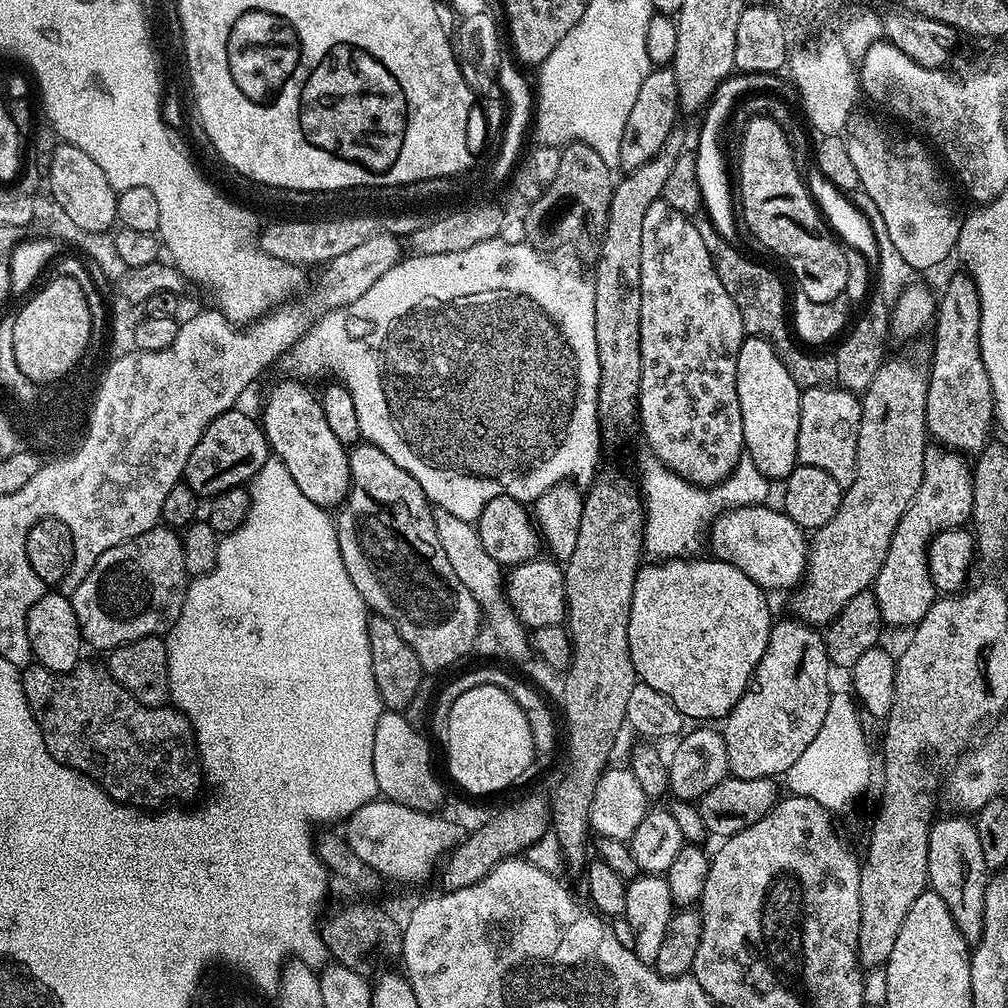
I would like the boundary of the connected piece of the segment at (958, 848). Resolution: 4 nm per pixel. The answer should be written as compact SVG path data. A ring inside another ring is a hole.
M952 815L956 816L948 816L945 820L937 819L928 835L928 883L931 891L936 892L942 898L942 902L946 902L946 906L950 910L950 914L964 939L969 942L975 942L979 940L982 934L982 926L984 925L984 892L988 889L990 876L984 866L982 845L978 842L978 830L975 823L967 815Z

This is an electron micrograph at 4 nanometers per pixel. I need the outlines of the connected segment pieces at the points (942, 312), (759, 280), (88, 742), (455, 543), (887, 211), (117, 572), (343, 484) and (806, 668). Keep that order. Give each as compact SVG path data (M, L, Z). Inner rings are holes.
M952 276L944 293L939 293L934 317L936 341L928 374L926 422L928 435L937 445L961 454L979 454L989 443L988 431L994 428L996 404L992 400L990 378L980 349L980 299L971 276Z
M704 207L694 211L690 219L694 230L702 234L702 242L706 242L706 250L716 252L716 273L718 278L722 278L722 286L726 286L726 294L734 298L734 306L738 306L738 314L742 314L745 333L770 342L778 358L782 358L786 370L790 370L790 378L794 378L794 382L800 389L835 385L838 374L835 355L811 356L808 353L811 351L801 347L790 335L790 308L786 300L784 304L783 282L766 265L743 256L736 249L737 245L733 241L722 238L722 234L718 234L714 222L708 217L708 211Z
M81 662L68 672L59 674L43 668L38 663L23 669L22 675L18 682L24 688L26 694L26 702L32 711L34 722L38 722L38 730L42 734L42 738L46 742L46 750L50 750L50 754L58 762L62 762L66 767L79 772L81 776L86 776L94 783L99 784L101 790L110 798L114 798L120 804L129 805L137 810L160 810L165 807L167 800L176 800L183 797L184 793L180 788L184 789L186 794L192 794L199 784L202 784L202 765L198 755L198 745L196 736L192 732L192 724L180 713L179 708L175 706L161 706L159 708L147 708L142 702L138 702L138 698L134 698L122 686L118 686L118 682L114 682L114 678L108 673L107 667L103 663L87 664Z
M439 506L433 507L432 516L434 528L438 530L438 542L442 542L442 551L446 558L450 558L450 570L458 574L462 586L466 586L466 590L470 590L470 594L474 594L474 598L480 603L480 611L486 617L487 627L488 624L492 627L493 638L512 656L529 655L530 636L526 625L516 617L512 605L502 591L506 584L505 573L501 564L490 558L490 554L486 554L486 546L482 546L477 525L450 514Z
M855 124L846 132L850 158L858 169L863 195L877 204L882 222L886 222L894 250L914 270L932 268L951 257L960 237L962 216L956 213L952 188L940 173L937 157L919 139L891 136L876 124Z
M159 524L98 558L70 596L87 645L109 652L138 638L167 633L181 612L188 585L181 542L175 529Z
M299 379L284 380L268 392L268 401L264 404L262 427L268 439L269 449L275 459L284 463L290 470L290 476L298 485L298 490L310 498L319 508L335 509L348 498L348 489L352 487L349 449L330 430L326 414L322 410L317 393L307 388L307 383Z
M789 618L777 619L772 626L766 650L758 662L748 688L742 698L732 707L732 711L722 721L722 731L726 742L726 758L728 771L738 778L780 778L798 762L798 757L814 737L822 730L822 722L826 719L826 706L830 706L830 698L834 691L828 685L828 668L830 661L824 649L824 636L813 625L803 620Z

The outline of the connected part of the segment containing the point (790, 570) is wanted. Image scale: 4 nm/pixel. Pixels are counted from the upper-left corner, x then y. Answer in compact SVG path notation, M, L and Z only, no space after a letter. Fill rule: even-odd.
M747 504L744 508L730 508L720 513L710 525L711 555L742 570L742 574L746 574L746 578L753 580L760 588L792 590L804 578L810 540L805 529L799 528L779 507L768 507Z

